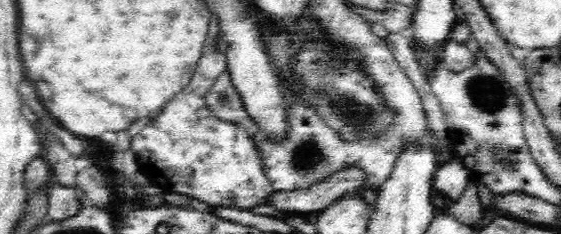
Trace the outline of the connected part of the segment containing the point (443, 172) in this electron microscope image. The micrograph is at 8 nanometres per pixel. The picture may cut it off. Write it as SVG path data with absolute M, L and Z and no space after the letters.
M453 158L451 162L441 164L439 170L435 172L433 190L441 192L449 202L457 202L465 194L469 182L471 182L471 172L463 168L459 158Z

